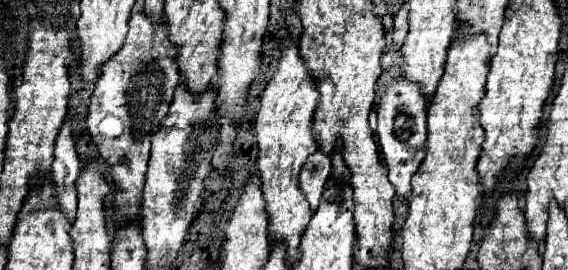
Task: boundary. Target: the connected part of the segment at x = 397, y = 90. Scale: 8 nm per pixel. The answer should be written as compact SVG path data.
M404 77L396 79L386 91L380 95L378 113L378 141L384 151L384 161L390 171L390 183L396 187L398 199L410 197L410 179L420 169L426 157L426 99L414 87L414 83L406 83Z

